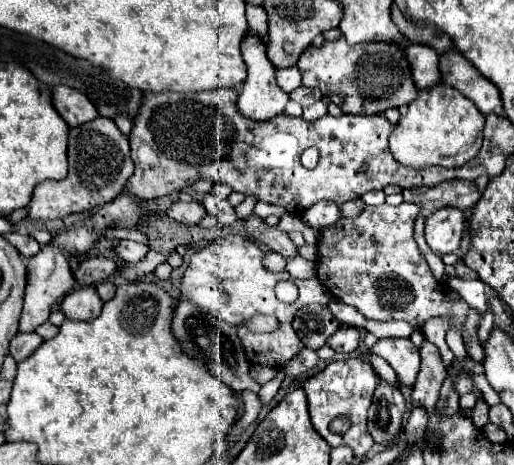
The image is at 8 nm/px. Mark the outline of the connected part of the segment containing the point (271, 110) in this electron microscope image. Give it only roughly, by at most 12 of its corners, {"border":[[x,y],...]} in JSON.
{"border":[[266,42],[240,44],[248,78],[238,96],[246,118],[282,114],[288,94],[276,84]]}

